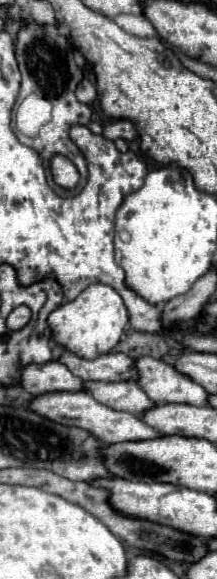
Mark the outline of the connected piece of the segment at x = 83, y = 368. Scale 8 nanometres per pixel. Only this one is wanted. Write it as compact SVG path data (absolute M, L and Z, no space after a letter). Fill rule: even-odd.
M65 351L59 361L83 381L137 381L135 359L125 353L107 353L89 361Z

